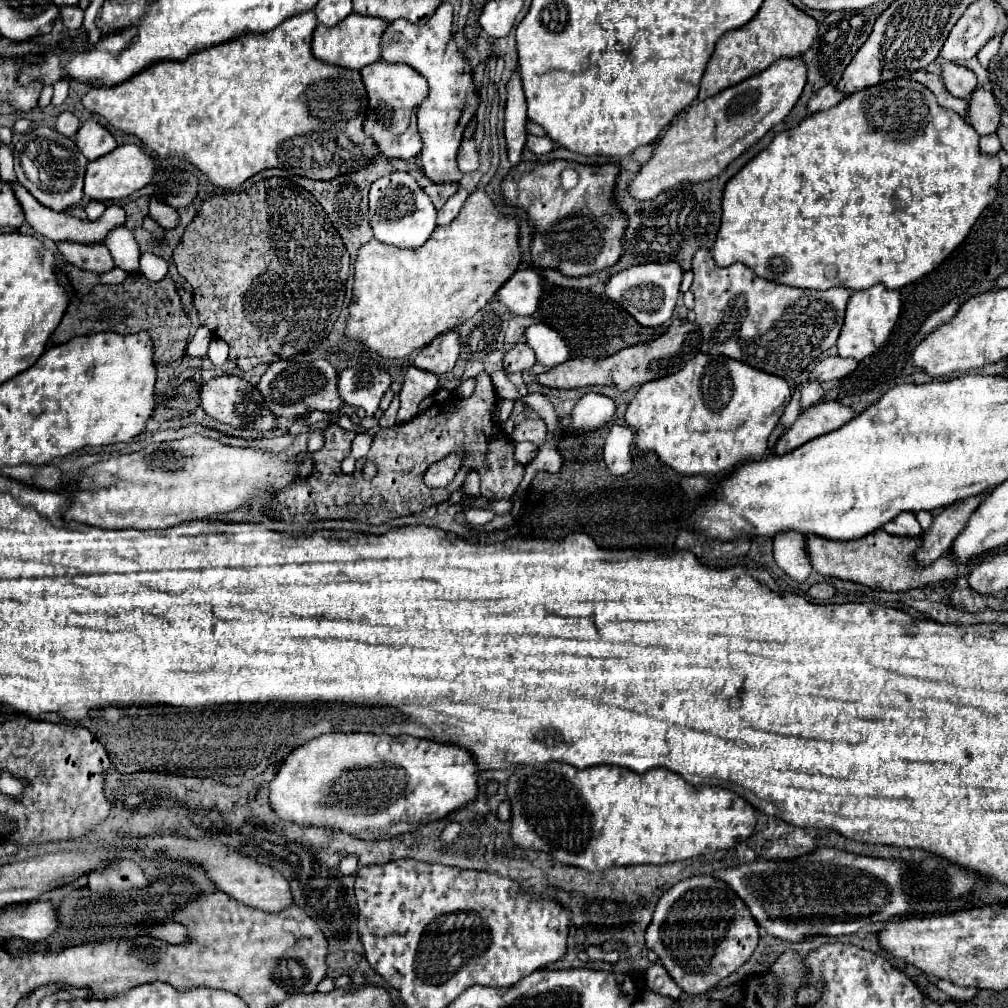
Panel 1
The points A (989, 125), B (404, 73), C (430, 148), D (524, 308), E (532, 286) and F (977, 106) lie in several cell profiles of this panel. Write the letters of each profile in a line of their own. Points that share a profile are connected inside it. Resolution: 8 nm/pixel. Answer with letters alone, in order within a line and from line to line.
A F
B
C
D E

